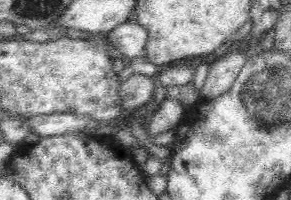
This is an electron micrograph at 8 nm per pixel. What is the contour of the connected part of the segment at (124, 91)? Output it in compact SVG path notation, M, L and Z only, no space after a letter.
M131 74L119 86L119 96L125 113L144 107L158 93L153 76Z

